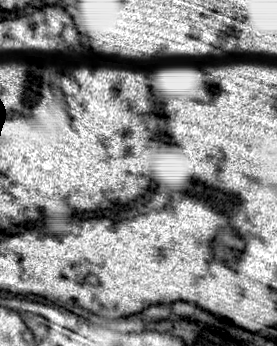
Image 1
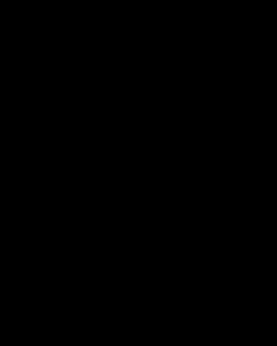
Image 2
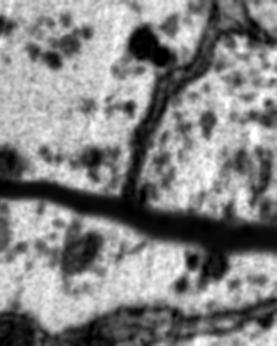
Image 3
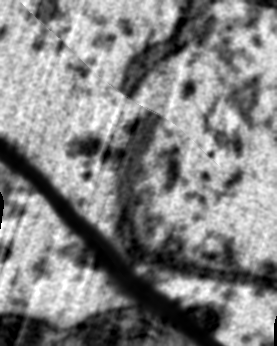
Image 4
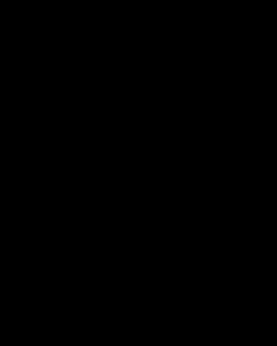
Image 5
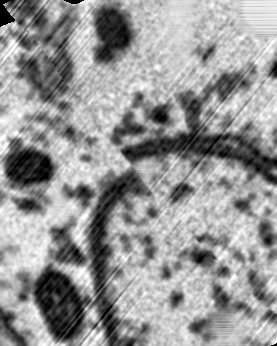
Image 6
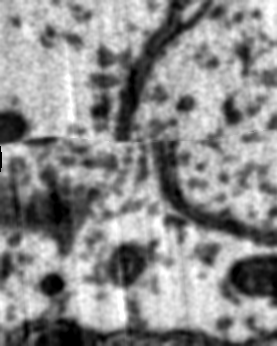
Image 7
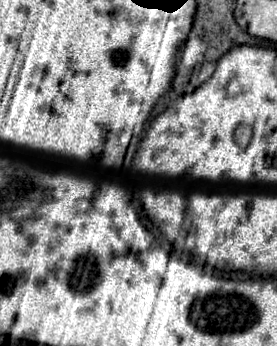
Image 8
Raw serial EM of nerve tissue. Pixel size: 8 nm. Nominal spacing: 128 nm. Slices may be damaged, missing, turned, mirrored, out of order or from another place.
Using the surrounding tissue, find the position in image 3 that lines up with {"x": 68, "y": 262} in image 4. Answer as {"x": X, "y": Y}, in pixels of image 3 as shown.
{"x": 56, "y": 262}

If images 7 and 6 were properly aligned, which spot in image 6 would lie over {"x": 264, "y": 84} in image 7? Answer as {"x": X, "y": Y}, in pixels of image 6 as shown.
{"x": 238, "y": 264}

